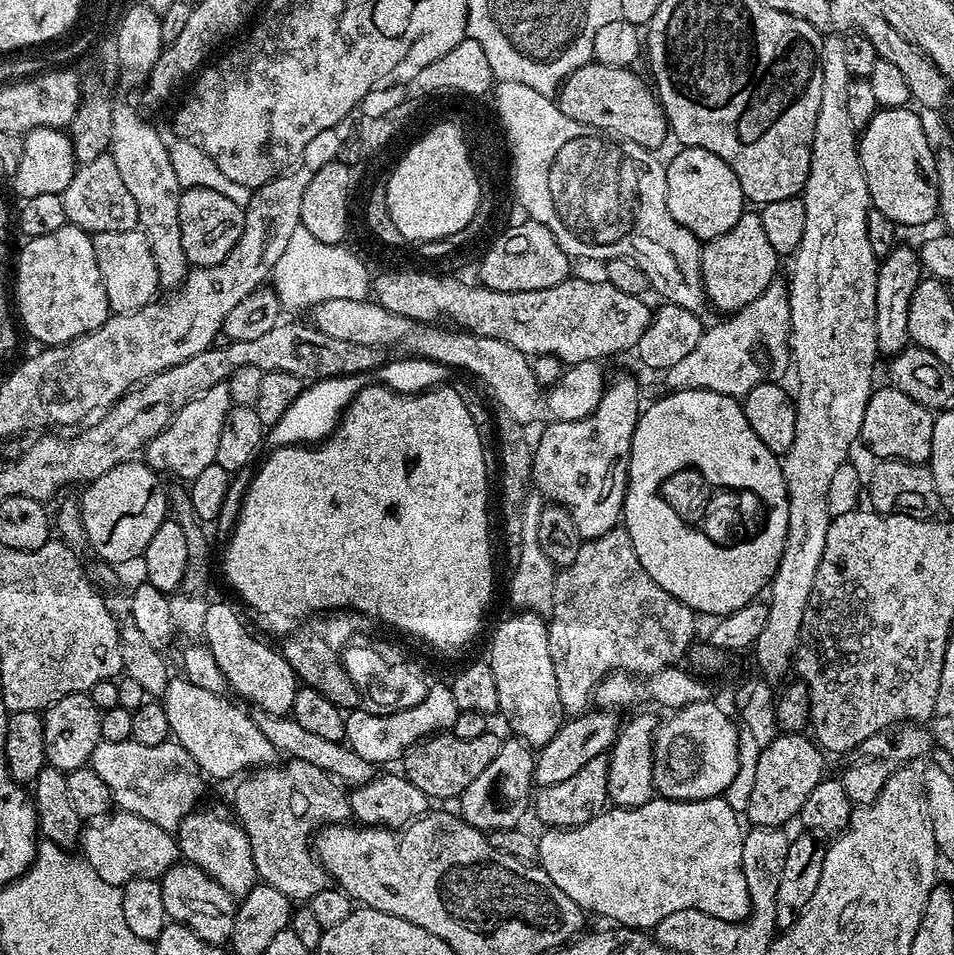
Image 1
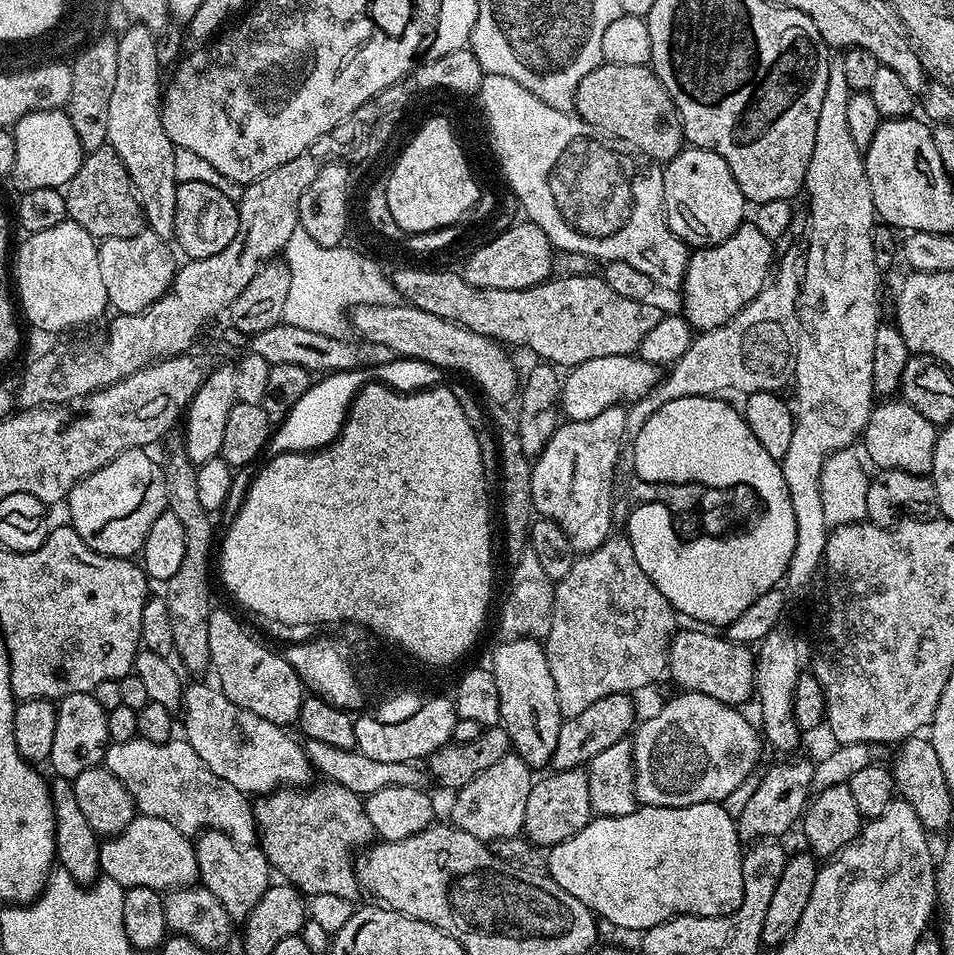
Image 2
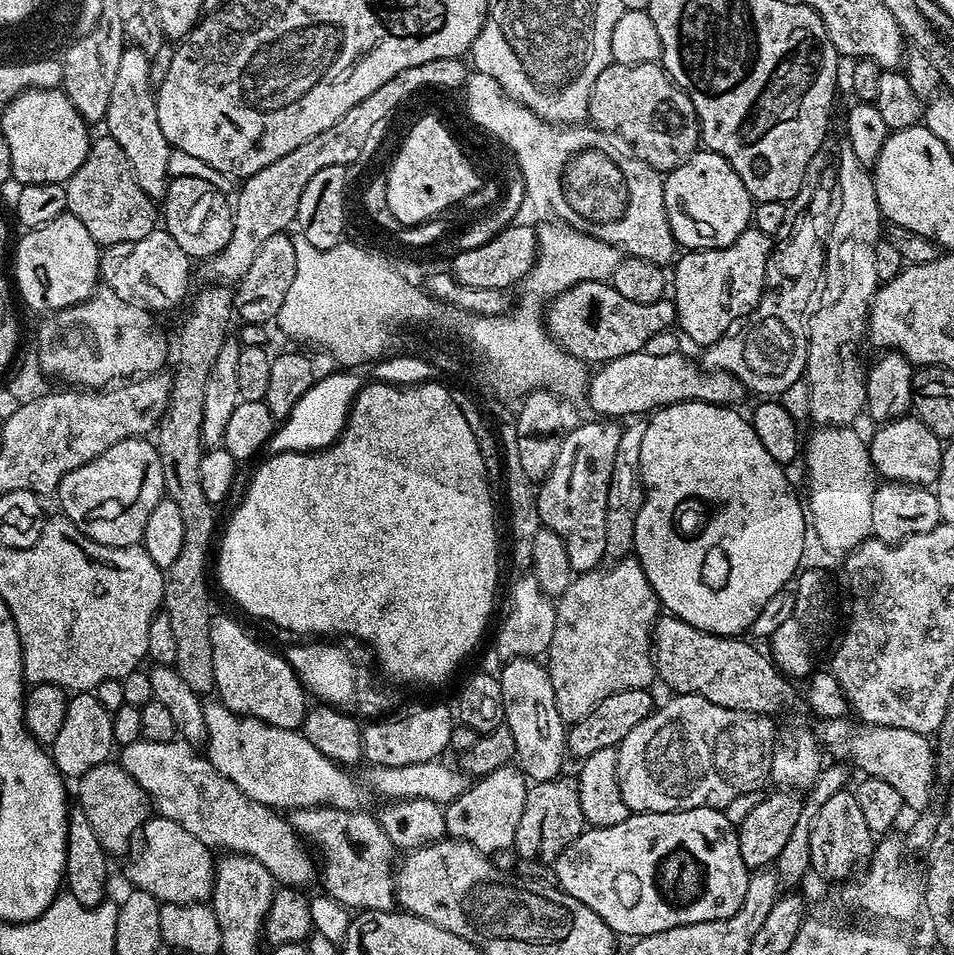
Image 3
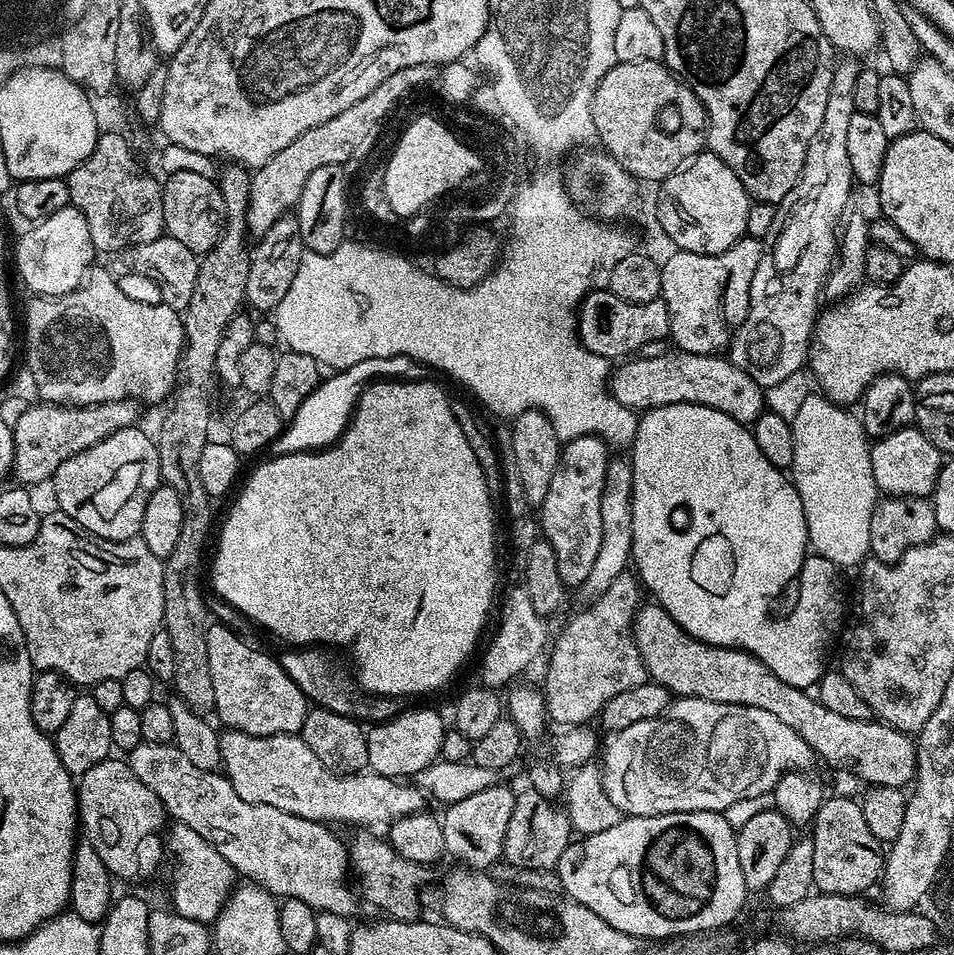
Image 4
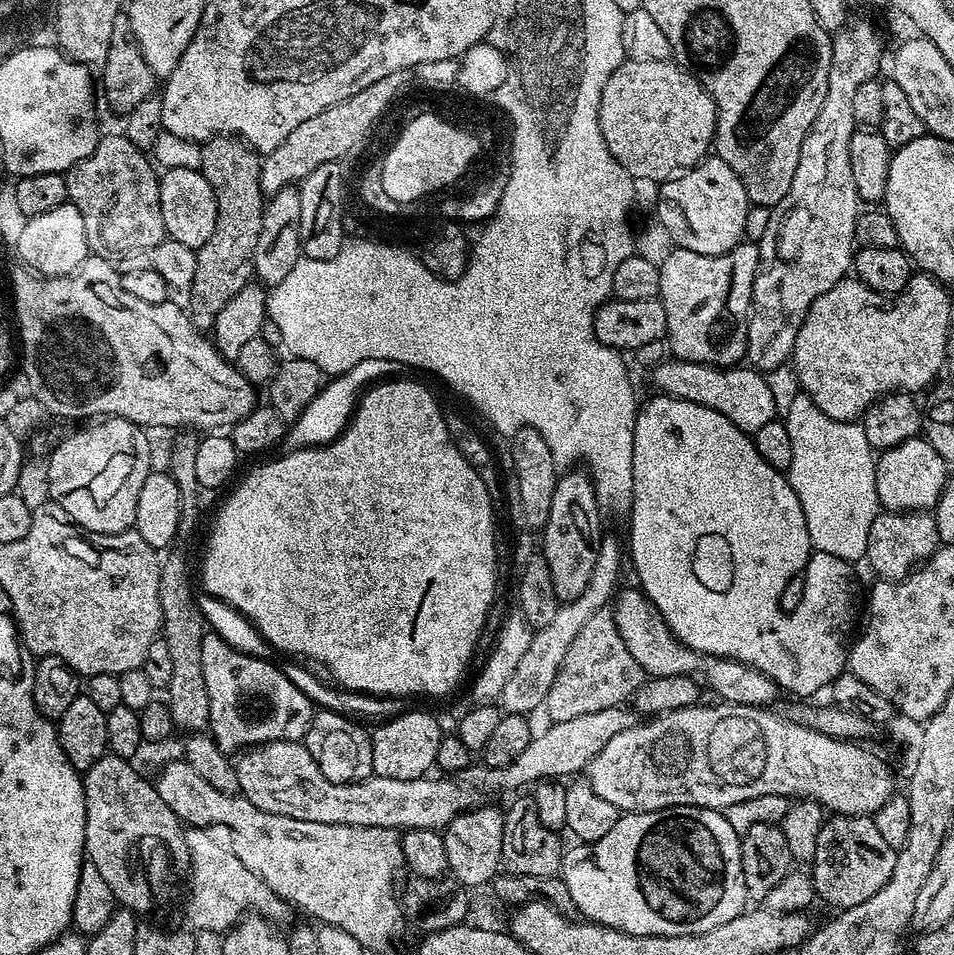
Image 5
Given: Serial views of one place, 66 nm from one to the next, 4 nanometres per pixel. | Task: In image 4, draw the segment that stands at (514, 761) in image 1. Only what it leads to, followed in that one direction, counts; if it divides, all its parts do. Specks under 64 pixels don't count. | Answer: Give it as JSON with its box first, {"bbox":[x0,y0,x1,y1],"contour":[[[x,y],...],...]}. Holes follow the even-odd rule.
{"bbox":[441,785,515,871],"contour":[[[496,785],[472,794],[449,805],[443,812],[441,824],[443,826],[443,842],[445,853],[460,859],[469,868],[476,871],[487,871],[503,857],[506,836],[506,826],[510,824],[513,814],[515,791],[509,785]]]}

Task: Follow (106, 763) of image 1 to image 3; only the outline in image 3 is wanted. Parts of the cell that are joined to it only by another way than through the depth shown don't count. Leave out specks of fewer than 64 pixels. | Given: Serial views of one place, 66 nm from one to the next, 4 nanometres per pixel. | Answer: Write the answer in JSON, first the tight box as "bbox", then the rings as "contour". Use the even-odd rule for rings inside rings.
{"bbox":[119,738,318,889],"contour":[[[177,738],[170,742],[150,742],[138,739],[119,749],[120,767],[138,782],[157,813],[190,830],[213,850],[249,856],[270,870],[277,885],[307,889],[318,868],[308,857],[309,849],[298,839],[291,823],[277,809],[252,801],[226,777],[218,772],[193,745]]]}

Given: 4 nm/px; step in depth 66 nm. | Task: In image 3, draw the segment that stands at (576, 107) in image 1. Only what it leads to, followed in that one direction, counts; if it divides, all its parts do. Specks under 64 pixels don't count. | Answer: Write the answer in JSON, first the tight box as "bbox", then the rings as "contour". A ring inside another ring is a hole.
{"bbox":[588,63,701,174],"contour":[[[659,63],[609,64],[602,74],[598,74],[598,78],[594,78],[588,99],[588,120],[609,137],[623,142],[637,160],[646,162],[661,174],[667,174],[679,166],[686,157],[697,151],[701,143],[700,124],[690,98],[668,77]]]}

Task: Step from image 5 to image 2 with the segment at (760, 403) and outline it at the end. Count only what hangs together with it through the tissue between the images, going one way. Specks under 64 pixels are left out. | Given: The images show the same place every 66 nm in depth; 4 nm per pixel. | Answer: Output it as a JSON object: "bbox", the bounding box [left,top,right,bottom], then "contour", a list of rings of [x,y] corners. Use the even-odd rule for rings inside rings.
{"bbox":[559,354,662,421],"contour":[[[636,354],[614,358],[590,358],[590,362],[577,364],[569,372],[572,373],[568,377],[563,377],[559,398],[559,411],[569,421],[598,418],[602,410],[610,410],[642,399],[662,377],[661,369],[657,365],[640,359]]]}

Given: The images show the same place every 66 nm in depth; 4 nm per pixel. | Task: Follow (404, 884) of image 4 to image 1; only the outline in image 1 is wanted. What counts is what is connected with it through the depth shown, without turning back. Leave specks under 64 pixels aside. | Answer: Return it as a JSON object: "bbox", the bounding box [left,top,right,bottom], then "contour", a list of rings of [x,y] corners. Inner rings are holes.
{"bbox":[232,759,353,902],"contour":[[[285,759],[269,767],[257,767],[239,781],[232,804],[236,807],[235,819],[250,838],[250,854],[254,854],[257,877],[275,890],[289,897],[292,902],[311,902],[318,890],[329,887],[330,877],[314,855],[314,837],[321,828],[329,824],[342,824],[353,819],[349,793],[327,772],[310,766],[310,762]]]}

